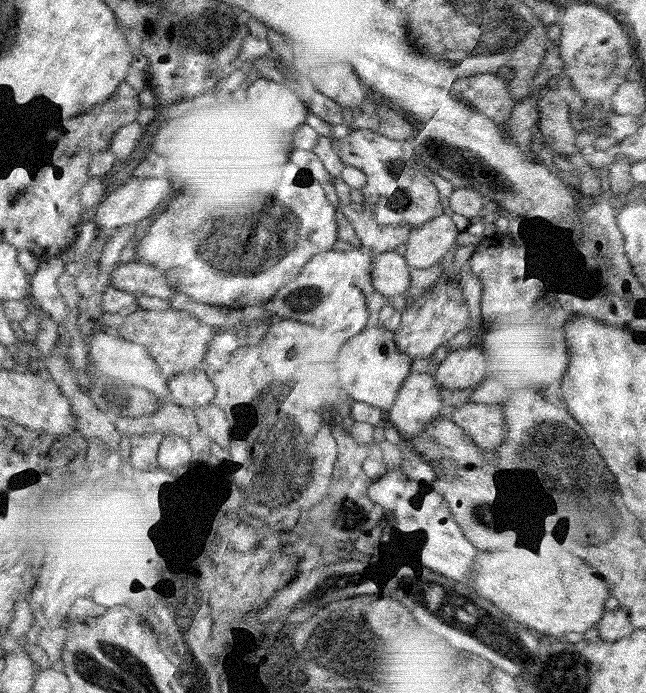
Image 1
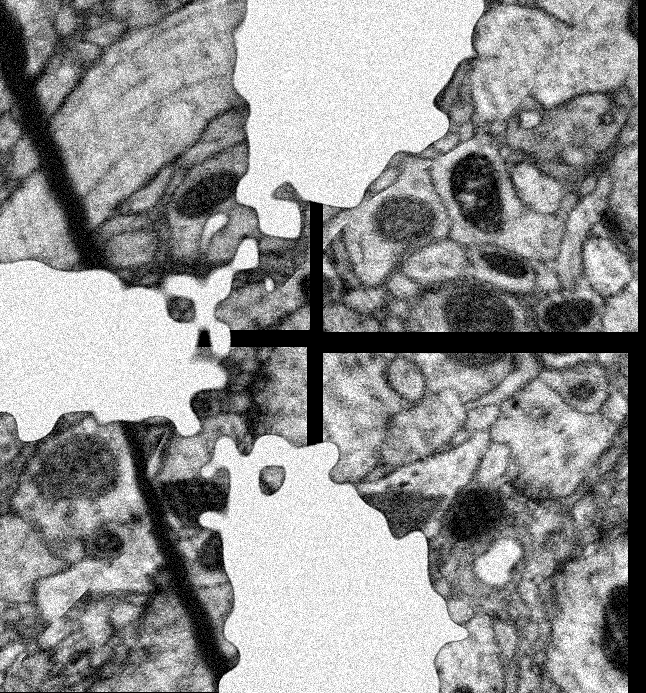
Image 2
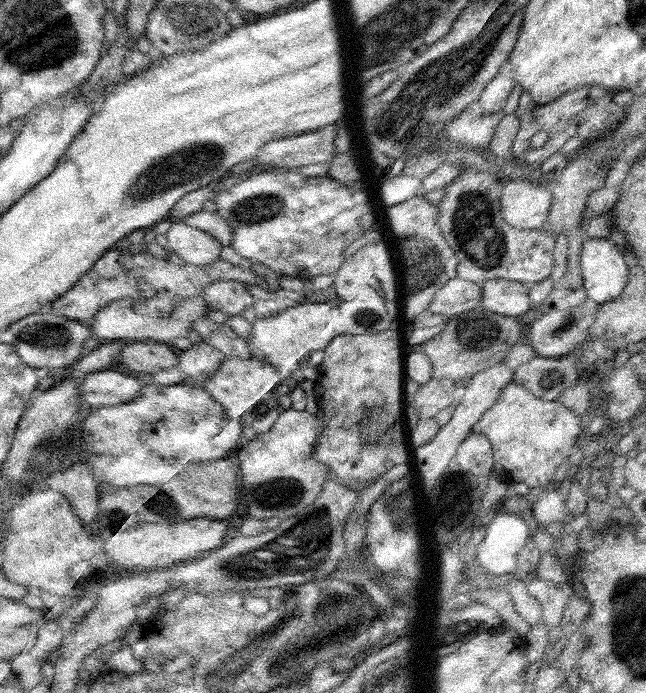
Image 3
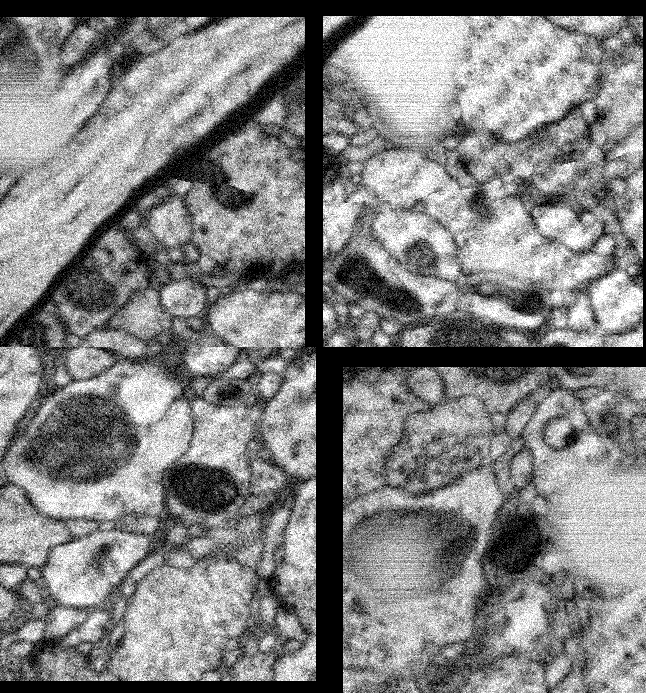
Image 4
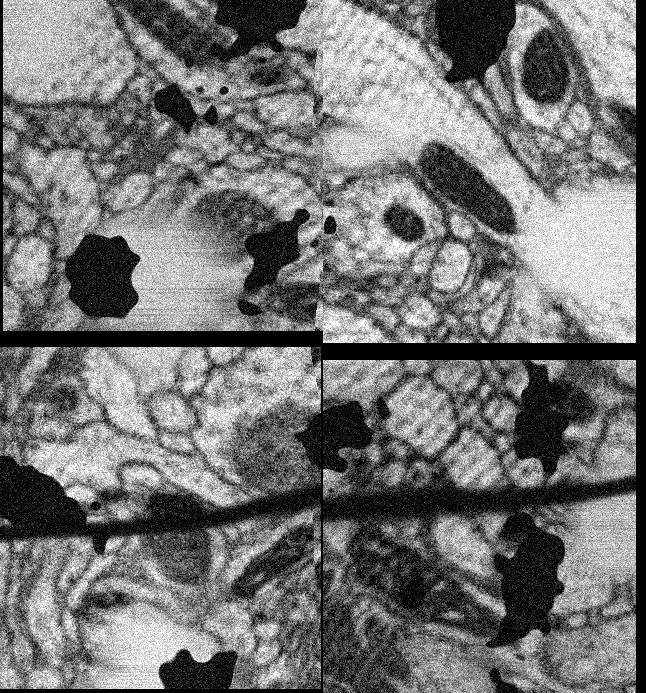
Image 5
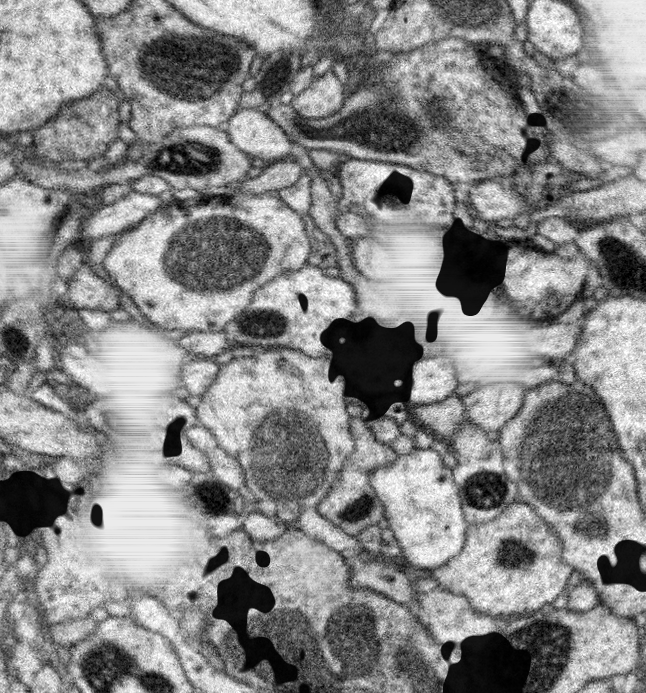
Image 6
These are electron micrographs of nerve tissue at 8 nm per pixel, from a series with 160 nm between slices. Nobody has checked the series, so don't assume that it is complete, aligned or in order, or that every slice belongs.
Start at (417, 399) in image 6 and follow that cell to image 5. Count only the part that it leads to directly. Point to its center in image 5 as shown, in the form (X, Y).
(473, 465)

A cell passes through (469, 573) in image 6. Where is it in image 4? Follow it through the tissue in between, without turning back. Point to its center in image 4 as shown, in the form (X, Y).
(15, 533)

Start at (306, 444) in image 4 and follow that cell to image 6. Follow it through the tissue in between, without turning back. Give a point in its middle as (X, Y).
(288, 424)

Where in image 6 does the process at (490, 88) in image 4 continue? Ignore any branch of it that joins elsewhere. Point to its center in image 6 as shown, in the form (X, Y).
(21, 49)

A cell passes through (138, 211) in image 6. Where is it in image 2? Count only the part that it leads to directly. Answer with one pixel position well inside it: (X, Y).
(534, 186)

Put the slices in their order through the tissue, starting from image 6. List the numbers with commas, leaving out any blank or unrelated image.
6, 1, 5, 3, 2, 4

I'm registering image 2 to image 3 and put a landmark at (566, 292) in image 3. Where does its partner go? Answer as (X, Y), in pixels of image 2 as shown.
(579, 278)

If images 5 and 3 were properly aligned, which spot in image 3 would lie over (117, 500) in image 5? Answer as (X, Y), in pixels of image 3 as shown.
(497, 478)

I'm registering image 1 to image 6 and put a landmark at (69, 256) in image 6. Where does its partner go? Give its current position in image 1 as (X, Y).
(83, 242)

